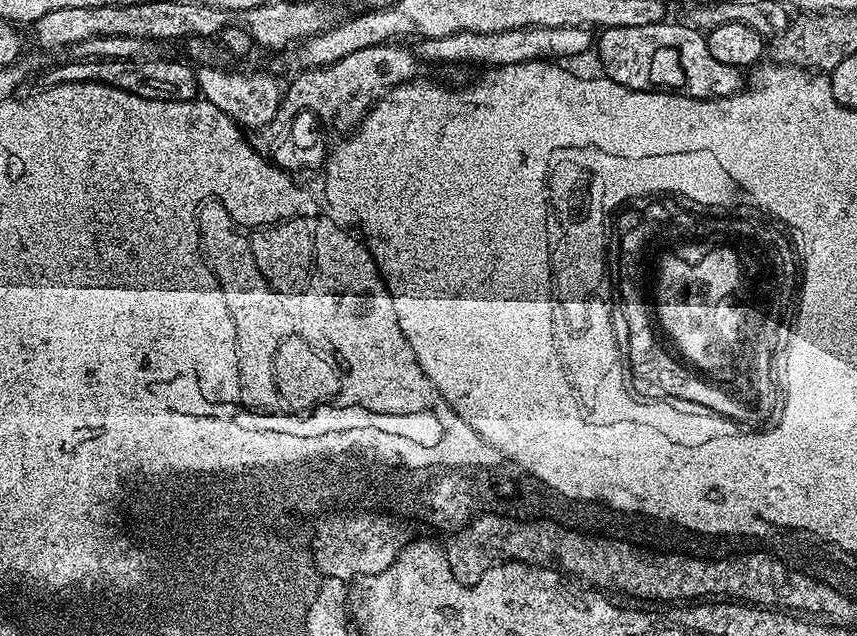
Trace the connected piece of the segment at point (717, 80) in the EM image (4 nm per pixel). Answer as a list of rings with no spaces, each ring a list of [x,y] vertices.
[[[687,22],[605,28],[595,41],[594,52],[600,55],[607,79],[634,90],[667,90],[715,98],[727,96],[741,87],[741,69],[718,62],[718,58],[710,54],[707,35]]]

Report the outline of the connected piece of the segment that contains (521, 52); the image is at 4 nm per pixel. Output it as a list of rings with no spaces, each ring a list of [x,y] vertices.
[[[558,26],[557,28],[519,28],[505,32],[455,32],[449,36],[433,36],[419,41],[420,45],[414,48],[415,55],[421,61],[438,60],[444,64],[454,60],[462,60],[466,64],[484,64],[480,66],[499,66],[501,64],[527,64],[530,60],[548,60],[560,58],[556,56],[580,56],[584,51],[591,49],[594,44],[594,32],[591,28],[578,26]]]

